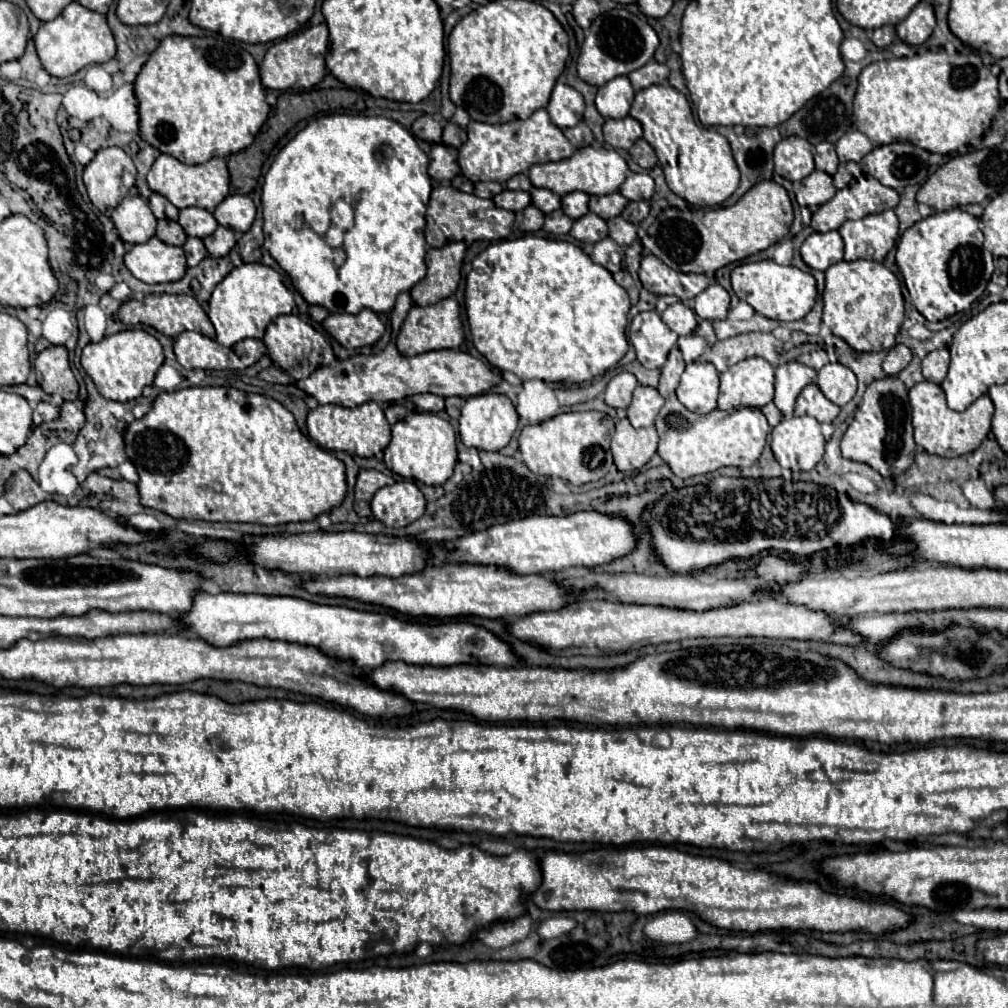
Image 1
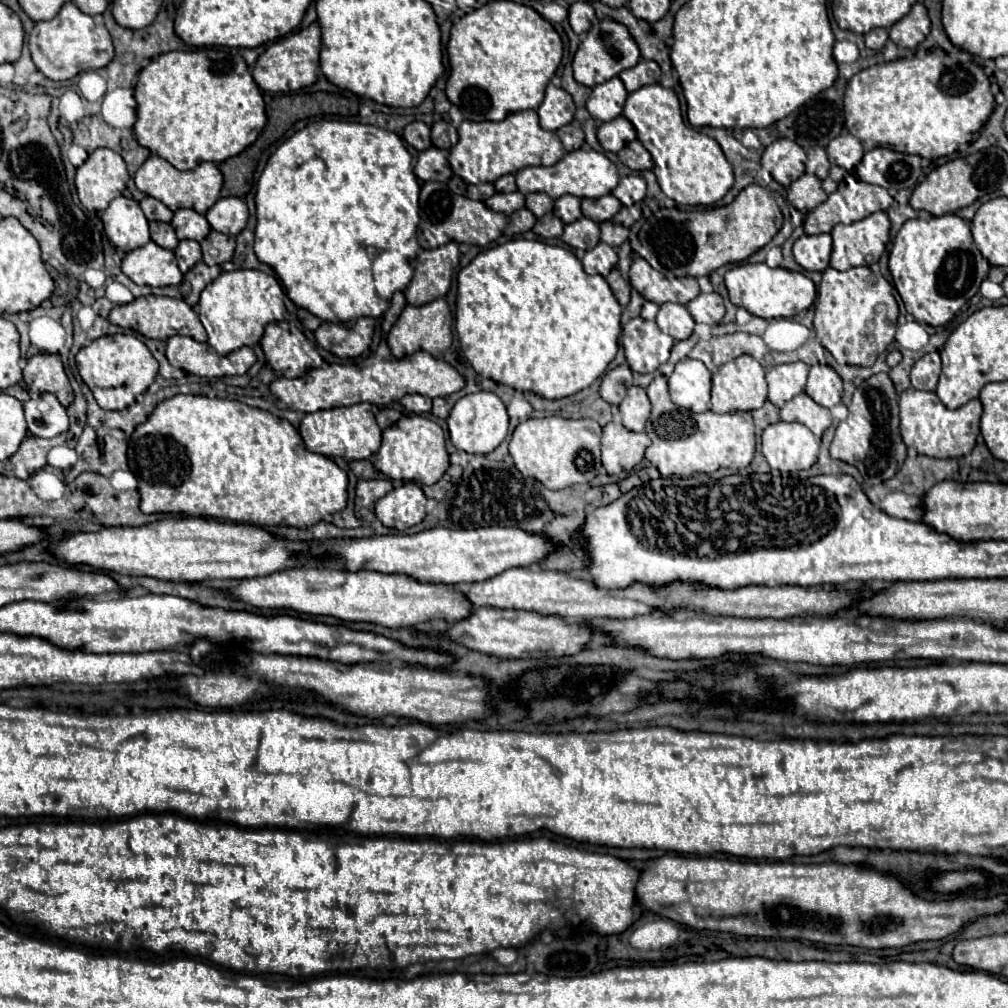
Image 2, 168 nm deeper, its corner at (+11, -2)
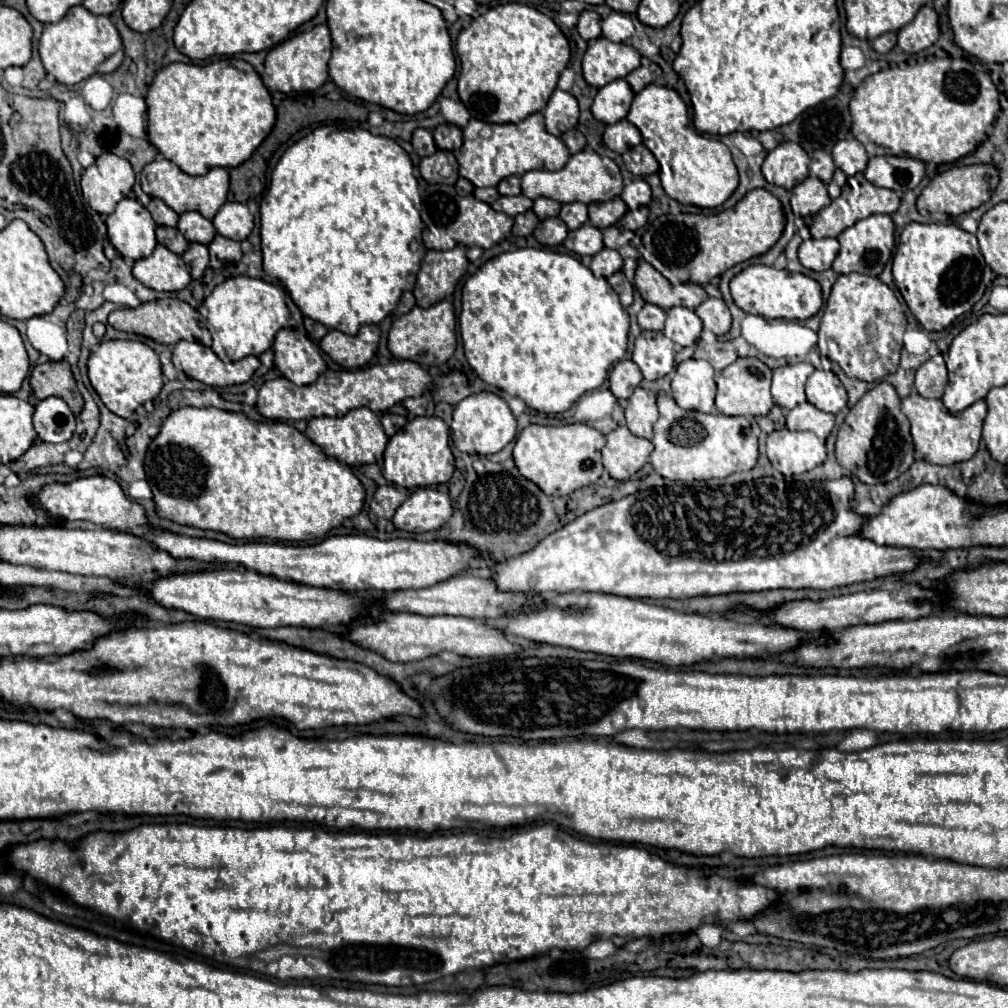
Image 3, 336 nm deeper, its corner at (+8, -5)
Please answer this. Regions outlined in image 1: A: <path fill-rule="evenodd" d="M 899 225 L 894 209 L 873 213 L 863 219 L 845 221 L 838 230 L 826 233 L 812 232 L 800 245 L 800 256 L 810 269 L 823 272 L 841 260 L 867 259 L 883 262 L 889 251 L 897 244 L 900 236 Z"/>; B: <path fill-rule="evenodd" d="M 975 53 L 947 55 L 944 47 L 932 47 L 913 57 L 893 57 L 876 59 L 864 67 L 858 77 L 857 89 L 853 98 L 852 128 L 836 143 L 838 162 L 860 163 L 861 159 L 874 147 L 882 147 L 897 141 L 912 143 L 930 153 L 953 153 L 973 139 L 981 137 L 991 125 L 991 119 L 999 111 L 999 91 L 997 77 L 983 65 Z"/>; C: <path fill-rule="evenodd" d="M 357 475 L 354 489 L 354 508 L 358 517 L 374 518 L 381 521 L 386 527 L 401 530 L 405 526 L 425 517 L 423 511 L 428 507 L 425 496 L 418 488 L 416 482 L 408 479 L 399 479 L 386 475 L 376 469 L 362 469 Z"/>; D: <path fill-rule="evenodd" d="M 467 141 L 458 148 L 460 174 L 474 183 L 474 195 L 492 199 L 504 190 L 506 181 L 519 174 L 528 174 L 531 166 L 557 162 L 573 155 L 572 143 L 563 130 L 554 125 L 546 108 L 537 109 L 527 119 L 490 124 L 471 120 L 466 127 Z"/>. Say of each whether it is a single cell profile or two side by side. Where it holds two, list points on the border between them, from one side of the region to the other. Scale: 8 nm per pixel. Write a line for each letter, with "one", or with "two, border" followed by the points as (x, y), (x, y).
A: two, border (838, 229), (838, 234), (843, 243), (844, 259)
B: two, border (852, 127), (860, 130), (873, 147)
C: two, border (395, 477), (391, 484), (384, 484), (372, 495), (369, 503), (372, 517)
D: two, border (474, 184), (478, 181), (495, 181), (504, 185)

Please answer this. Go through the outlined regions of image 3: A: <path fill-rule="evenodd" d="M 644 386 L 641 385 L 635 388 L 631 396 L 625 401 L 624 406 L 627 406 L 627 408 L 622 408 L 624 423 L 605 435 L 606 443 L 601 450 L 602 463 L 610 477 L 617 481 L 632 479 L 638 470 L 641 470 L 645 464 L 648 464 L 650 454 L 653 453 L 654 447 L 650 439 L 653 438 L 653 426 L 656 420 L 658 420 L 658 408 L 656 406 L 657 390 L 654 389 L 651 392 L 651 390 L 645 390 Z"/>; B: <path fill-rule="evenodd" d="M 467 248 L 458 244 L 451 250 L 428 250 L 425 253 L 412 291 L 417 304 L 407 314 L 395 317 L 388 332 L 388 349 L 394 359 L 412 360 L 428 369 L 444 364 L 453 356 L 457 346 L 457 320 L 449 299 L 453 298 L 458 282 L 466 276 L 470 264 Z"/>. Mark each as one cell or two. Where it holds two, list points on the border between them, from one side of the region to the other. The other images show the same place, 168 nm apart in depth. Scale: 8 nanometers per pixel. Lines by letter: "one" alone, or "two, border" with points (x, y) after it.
A: two, border (624, 422), (633, 433), (649, 439)
B: two, border (448, 299), (442, 299), (427, 307), (416, 305)

